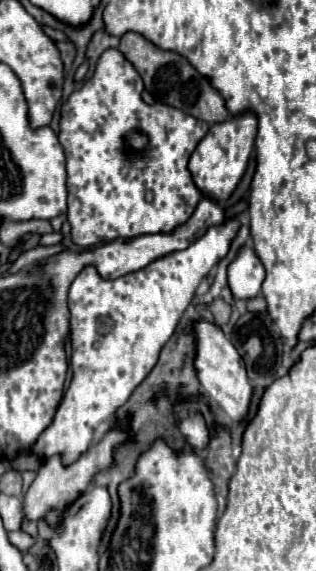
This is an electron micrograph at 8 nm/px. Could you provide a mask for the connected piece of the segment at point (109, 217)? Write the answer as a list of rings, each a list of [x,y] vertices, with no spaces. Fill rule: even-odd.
[[[107,49],[97,61],[93,77],[87,79],[81,89],[73,91],[61,107],[59,141],[67,157],[67,219],[71,223],[73,243],[83,249],[117,239],[171,233],[193,215],[199,199],[203,197],[193,183],[187,163],[197,143],[209,131],[209,123],[185,115],[181,109],[169,107],[165,103],[147,105],[141,99],[141,93],[143,81],[137,69],[125,59],[125,55],[121,55],[119,49]],[[147,191],[153,193],[153,201],[147,201]]]

